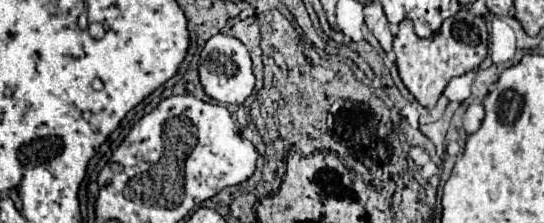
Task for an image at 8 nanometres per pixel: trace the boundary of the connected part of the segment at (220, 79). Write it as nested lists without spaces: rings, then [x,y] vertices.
[[[215,35],[207,41],[205,49],[201,51],[199,59],[199,79],[205,87],[205,93],[219,101],[219,103],[235,103],[241,105],[255,89],[255,75],[253,75],[253,63],[247,47],[231,37],[231,35]]]

